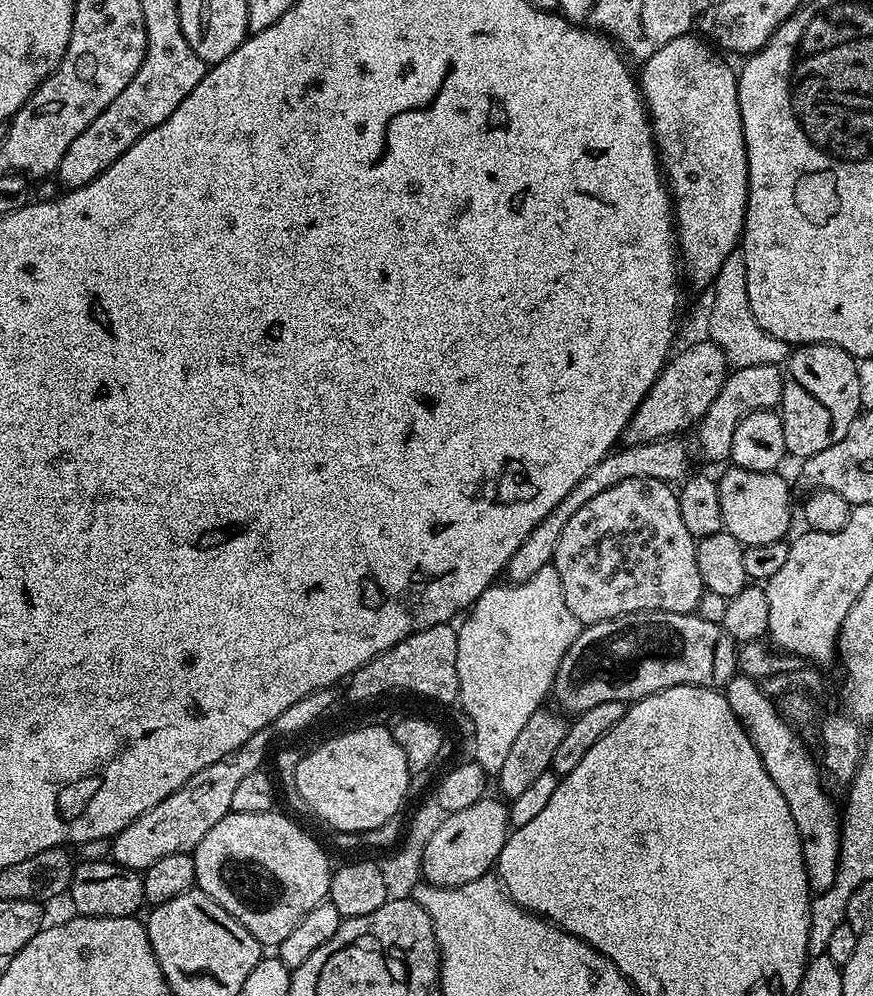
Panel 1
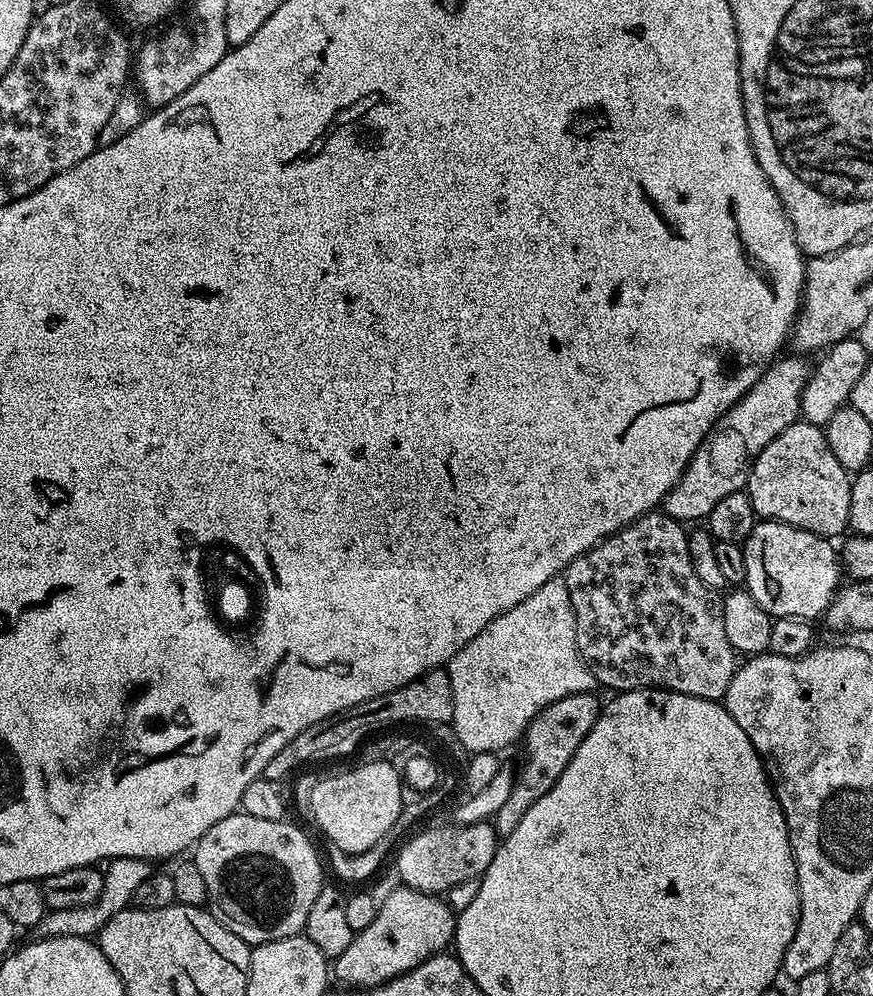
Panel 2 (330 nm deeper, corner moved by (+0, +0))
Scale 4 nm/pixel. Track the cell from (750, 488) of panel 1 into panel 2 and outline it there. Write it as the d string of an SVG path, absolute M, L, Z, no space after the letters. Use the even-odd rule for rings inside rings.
M760 520L750 530L750 534L744 539L742 545L744 557L746 558L746 578L744 584L746 591L766 610L768 615L775 618L785 616L786 618L802 618L809 622L816 622L827 612L841 587L840 572L842 576L842 560L832 549L833 541L823 536L816 536L801 528L795 528L789 524L783 524L777 520Z

